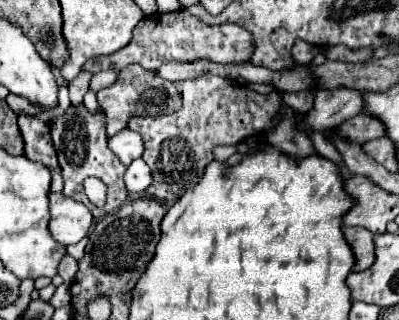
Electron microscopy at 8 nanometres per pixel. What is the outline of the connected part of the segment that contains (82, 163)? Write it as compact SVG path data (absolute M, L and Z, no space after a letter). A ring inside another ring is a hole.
M70 105L70 109L62 117L54 119L52 141L54 141L54 147L58 151L58 161L60 161L62 177L64 177L64 191L62 193L72 197L74 201L84 203L96 219L104 217L108 213L116 213L124 205L124 201L128 199L128 191L126 191L124 181L122 181L126 167L108 149L108 137L104 131L104 113L100 111L96 115L90 115L84 105L80 105L80 107ZM86 177L98 177L106 183L106 187L110 189L110 209L98 209L88 201L88 197L84 195L84 189L82 189L82 181Z

